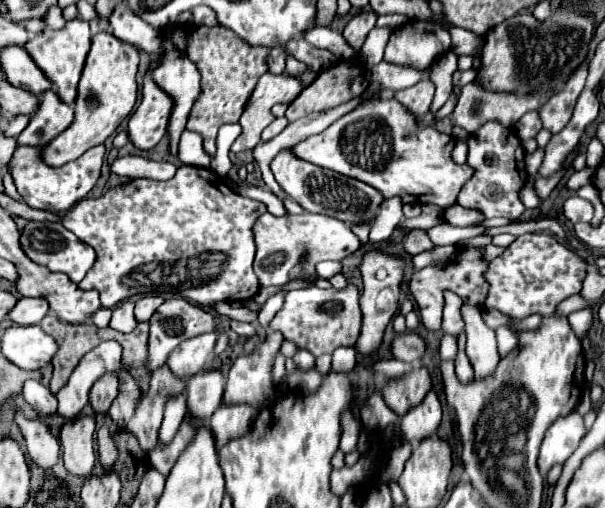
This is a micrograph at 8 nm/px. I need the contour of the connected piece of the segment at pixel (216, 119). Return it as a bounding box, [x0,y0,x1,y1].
[165,26,267,156]

